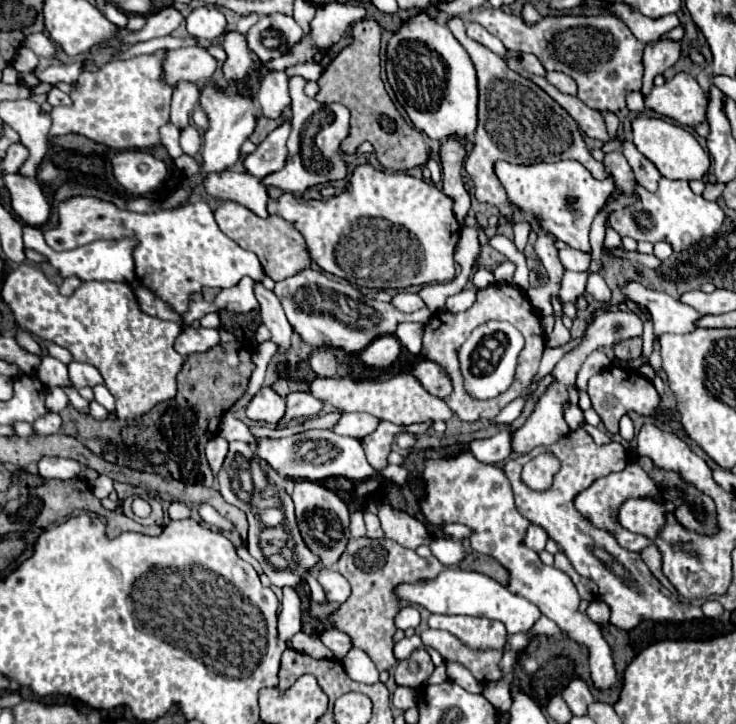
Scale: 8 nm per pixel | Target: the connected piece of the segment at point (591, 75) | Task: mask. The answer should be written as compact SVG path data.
M489 7L471 13L467 21L483 25L489 33L499 37L509 51L533 53L545 67L571 75L579 87L579 99L591 109L617 113L625 109L625 95L629 91L641 91L645 45L637 41L629 27L615 15L557 15L543 17L535 27L529 27L513 13Z

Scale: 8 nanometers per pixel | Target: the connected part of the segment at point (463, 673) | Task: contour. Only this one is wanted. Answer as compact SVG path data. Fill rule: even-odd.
M443 659L445 667L447 667L447 677L455 683L459 683L461 687L465 687L467 691L471 693L481 693L483 691L483 685L461 665L461 663L455 663L455 661L447 661Z

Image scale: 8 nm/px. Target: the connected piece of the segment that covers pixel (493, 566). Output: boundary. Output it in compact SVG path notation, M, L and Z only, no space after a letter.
M473 551L473 553L461 563L461 569L483 573L483 575L499 581L499 583L505 585L505 587L507 587L507 583L509 583L509 573L507 573L507 569L505 569L499 561L495 561L493 557L487 557L487 555L483 555L483 553L475 553L475 551Z

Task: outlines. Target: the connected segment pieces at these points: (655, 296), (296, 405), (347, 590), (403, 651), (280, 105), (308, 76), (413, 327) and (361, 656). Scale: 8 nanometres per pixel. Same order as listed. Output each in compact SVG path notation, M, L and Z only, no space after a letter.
M627 283L625 293L631 301L639 305L647 305L647 309L653 315L657 339L663 333L693 333L699 327L695 325L695 321L699 321L701 315L667 293L645 289L641 283Z
M291 393L291 395L287 395L285 401L287 401L287 411L285 411L283 419L279 421L279 427L285 427L293 419L315 417L323 407L323 403L311 393Z
M323 569L323 571L319 571L317 579L319 579L319 583L323 585L325 595L327 595L327 599L329 599L331 603L341 605L341 603L347 601L347 597L351 595L351 585L349 585L349 581L347 581L341 573L337 573L337 571L333 571L333 569Z
M413 635L413 637L405 637L405 639L401 639L397 645L395 645L395 657L401 661L401 659L405 659L405 657L409 657L415 649L419 649L421 647L421 639L419 639L419 635Z
M269 71L259 77L259 89L257 89L257 101L265 117L279 117L285 107L291 105L289 99L289 85L287 85L287 73Z
M317 65L317 69L287 69L287 73L289 73L289 77L299 75L299 77L303 77L305 81L317 81L319 75L323 73L323 67Z
M403 323L397 329L397 339L409 349L409 353L419 355L421 351L421 339L423 339L423 323Z
M351 649L343 661L343 667L347 675L359 683L365 683L365 655L361 649Z

